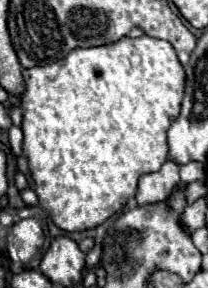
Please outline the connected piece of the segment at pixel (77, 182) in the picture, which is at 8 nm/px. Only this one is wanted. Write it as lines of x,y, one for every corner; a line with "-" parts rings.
142,35
138,39
132,37
124,37
116,43
110,45
100,45
100,47
88,47
88,49
74,49
68,53
68,57
64,57
62,61
56,61
52,65
46,67
32,67
32,69
24,69
22,73
24,77
24,93
20,95
20,107
22,107
22,156
26,157
30,170
32,183
30,187
36,191
38,199
40,199
40,207
50,215
50,219
54,221
56,227
60,227
62,231
86,231
86,229
94,229
98,225
102,225
110,215
118,213
124,209
124,205
136,195
138,189
138,179
144,173
152,173
158,171
162,167
162,163
168,159
168,143
166,143
166,131
172,125
172,121
180,115
180,105
182,105
182,97
184,97
184,69
176,57
174,47
168,41
162,39
154,39
148,35

